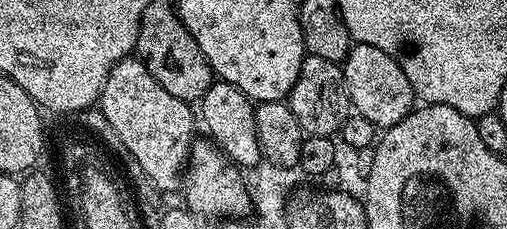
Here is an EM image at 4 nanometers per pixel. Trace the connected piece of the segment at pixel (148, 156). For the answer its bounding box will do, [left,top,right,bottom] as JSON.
[98,57,198,193]

